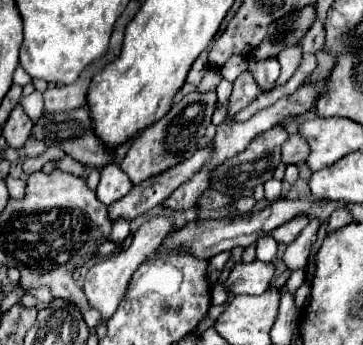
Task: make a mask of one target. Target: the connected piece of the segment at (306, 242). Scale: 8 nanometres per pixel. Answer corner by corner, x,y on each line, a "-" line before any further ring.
309,220
307,228
301,232
301,236
297,240
293,240
287,250
283,252
283,264
293,272
293,270
301,270
307,264
309,258
309,250
313,246
313,242
317,240
317,228
319,224
315,220

